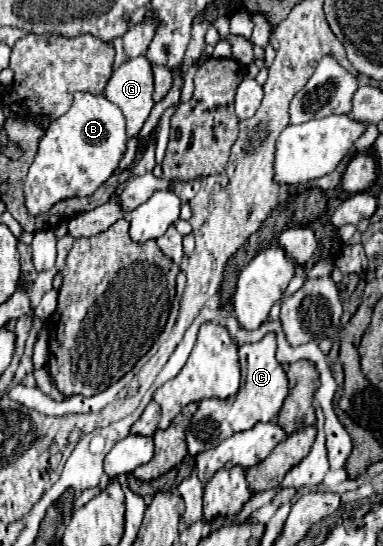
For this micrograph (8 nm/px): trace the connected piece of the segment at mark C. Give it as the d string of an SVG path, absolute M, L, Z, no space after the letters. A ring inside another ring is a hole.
M268 332L260 342L244 344L238 348L241 368L240 387L238 394L228 400L202 400L198 410L194 412L190 426L186 428L186 444L188 454L196 456L198 452L210 450L218 446L228 436L250 430L258 422L270 422L278 416L284 398L288 394L288 380L282 366L274 358L276 354L276 336Z

